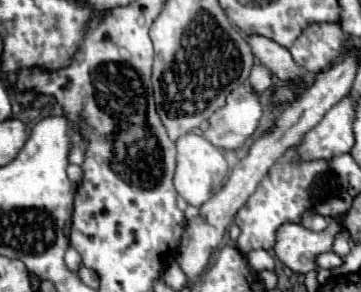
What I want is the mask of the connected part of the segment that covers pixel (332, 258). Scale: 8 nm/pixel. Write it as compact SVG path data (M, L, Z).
M328 251L324 255L318 255L316 261L318 261L318 267L322 267L322 269L336 269L336 267L340 267L344 263L344 259L340 255L332 253L332 251Z

